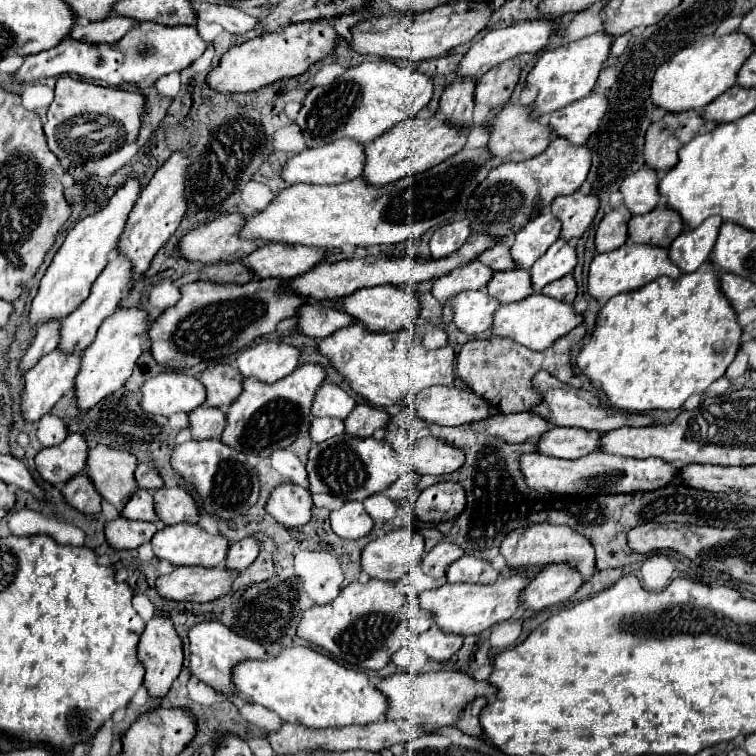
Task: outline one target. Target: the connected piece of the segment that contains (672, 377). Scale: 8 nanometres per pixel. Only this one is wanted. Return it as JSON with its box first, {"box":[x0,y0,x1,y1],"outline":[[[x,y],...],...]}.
{"box":[576,261,742,411],"outline":[[[706,261],[698,271],[684,273],[678,279],[658,277],[638,291],[612,297],[598,313],[594,331],[588,343],[576,355],[576,367],[598,383],[610,407],[624,411],[650,409],[680,409],[694,393],[704,393],[716,379],[724,375],[740,347],[742,329],[736,323],[736,313],[728,299],[718,289],[718,273]]]}

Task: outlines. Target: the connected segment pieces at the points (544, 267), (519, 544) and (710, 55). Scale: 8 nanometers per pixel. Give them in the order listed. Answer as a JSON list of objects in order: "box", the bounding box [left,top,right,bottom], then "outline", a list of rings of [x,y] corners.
[{"box":[530,239,576,293],"outline":[[[558,239],[554,245],[548,247],[548,251],[530,267],[532,277],[532,289],[534,293],[540,293],[548,283],[572,273],[576,265],[576,249],[568,245],[568,241]]]},{"box":[500,523,596,583],"outline":[[[540,523],[540,525],[530,525],[528,529],[518,529],[516,533],[508,533],[508,537],[500,545],[500,553],[504,555],[508,567],[514,571],[526,571],[536,565],[564,563],[564,565],[570,565],[572,569],[576,569],[582,575],[584,583],[588,583],[596,571],[592,543],[586,537],[582,537],[580,533],[576,533],[564,525]]]},{"box":[650,33,752,113],"outline":[[[728,33],[724,37],[704,37],[700,43],[690,45],[674,55],[674,59],[660,65],[650,85],[652,105],[662,107],[666,113],[684,113],[688,109],[702,109],[726,89],[736,83],[736,73],[752,53],[752,41],[742,33]]]}]

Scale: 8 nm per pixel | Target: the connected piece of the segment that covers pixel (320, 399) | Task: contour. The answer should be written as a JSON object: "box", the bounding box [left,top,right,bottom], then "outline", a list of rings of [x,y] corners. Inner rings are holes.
{"box":[312,383,354,419],"outline":[[[324,383],[312,405],[312,417],[336,417],[336,419],[346,419],[348,413],[354,409],[354,399],[342,391],[338,385],[328,385]]]}

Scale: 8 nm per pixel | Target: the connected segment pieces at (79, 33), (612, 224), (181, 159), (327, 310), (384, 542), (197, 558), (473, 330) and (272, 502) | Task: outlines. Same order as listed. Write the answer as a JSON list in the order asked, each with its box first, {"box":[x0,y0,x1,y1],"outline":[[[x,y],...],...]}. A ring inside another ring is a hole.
[{"box":[70,15,138,43],"outline":[[[112,15],[104,21],[96,23],[76,23],[70,31],[72,39],[88,41],[88,43],[118,43],[128,31],[132,31],[138,25],[138,21],[124,17],[124,15]]]},{"box":[594,205,632,253],"outline":[[[622,205],[602,217],[602,221],[596,227],[596,239],[594,239],[596,253],[614,251],[626,243],[626,239],[628,239],[626,225],[628,225],[630,217],[632,215],[628,213],[628,209],[622,209]]]},{"box":[116,153,188,279],"outline":[[[172,153],[170,159],[154,173],[150,183],[142,189],[140,197],[136,199],[134,209],[128,215],[126,227],[120,235],[116,253],[124,255],[132,263],[132,277],[140,279],[148,269],[150,261],[156,255],[156,251],[174,235],[178,229],[184,211],[186,211],[186,201],[184,201],[184,179],[188,171],[188,159],[184,153]]]},{"box":[298,305,354,339],"outline":[[[300,305],[298,307],[298,331],[306,337],[314,337],[314,339],[322,339],[332,335],[336,329],[346,327],[348,323],[352,323],[354,319],[334,307],[326,307],[326,305]]]},{"box":[362,529,424,581],"outline":[[[394,529],[386,537],[370,541],[362,551],[362,571],[370,579],[396,581],[408,567],[420,563],[424,539],[416,529]]]},{"box":[152,523,228,567],"outline":[[[188,523],[158,529],[152,537],[154,555],[170,561],[174,567],[222,567],[226,561],[228,541],[222,535],[210,535]]]},{"box":[444,291,498,335],"outline":[[[462,291],[444,301],[444,307],[452,309],[454,325],[466,335],[482,335],[492,325],[492,313],[498,301],[484,291]]]},{"box":[266,483,310,529],"outline":[[[294,483],[278,485],[266,503],[266,511],[286,529],[306,525],[310,521],[310,509],[310,491]]]}]

